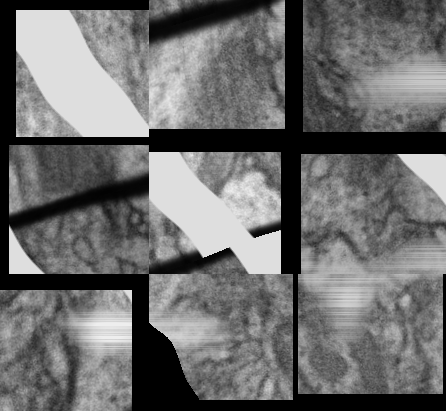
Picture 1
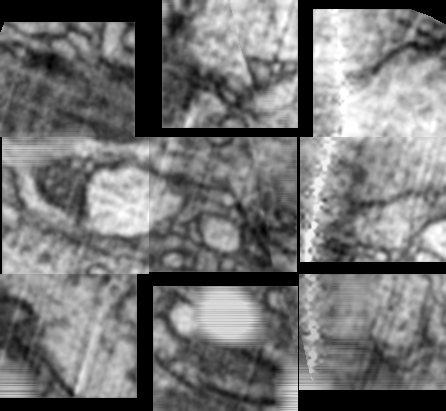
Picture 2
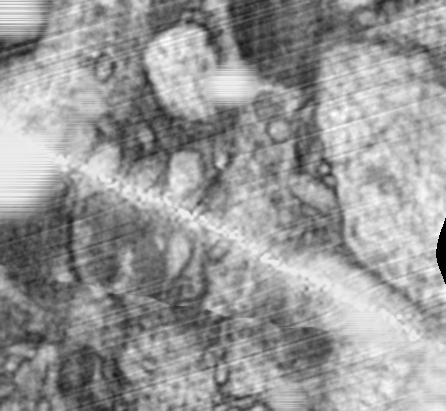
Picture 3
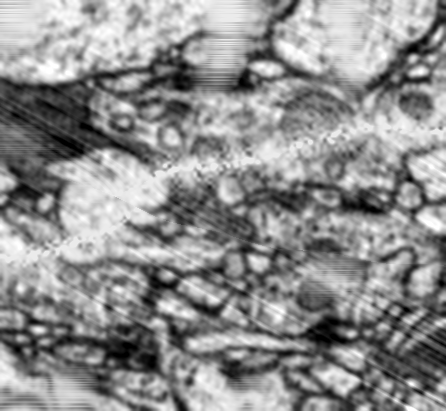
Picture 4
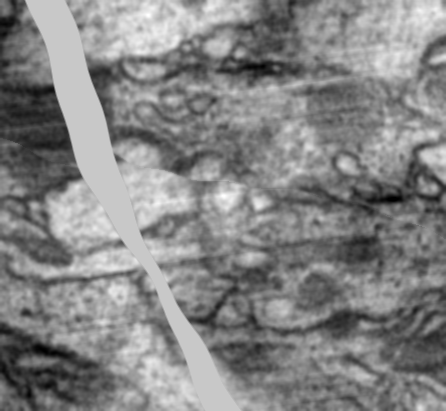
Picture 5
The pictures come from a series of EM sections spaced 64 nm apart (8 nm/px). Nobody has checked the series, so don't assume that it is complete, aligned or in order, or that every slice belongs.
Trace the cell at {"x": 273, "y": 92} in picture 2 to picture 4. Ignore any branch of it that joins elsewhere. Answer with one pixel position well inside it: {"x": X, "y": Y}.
{"x": 198, "y": 53}

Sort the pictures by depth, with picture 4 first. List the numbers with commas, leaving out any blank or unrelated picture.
4, 5, 1, 3, 2

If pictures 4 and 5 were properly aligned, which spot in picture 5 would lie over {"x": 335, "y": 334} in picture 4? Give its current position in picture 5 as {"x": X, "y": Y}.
{"x": 346, "y": 327}

